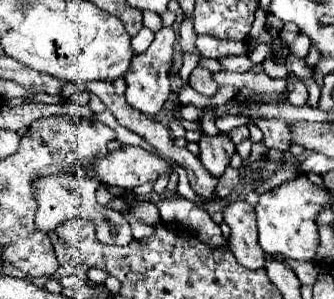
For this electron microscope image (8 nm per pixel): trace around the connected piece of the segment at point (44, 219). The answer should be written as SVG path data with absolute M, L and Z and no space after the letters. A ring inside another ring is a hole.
M57 174L57 176L45 176L45 178L37 178L37 182L33 182L33 196L37 198L37 230L43 232L53 232L59 224L73 220L73 218L83 218L83 220L91 220L95 222L95 236L99 242L103 244L117 244L117 246L125 246L129 244L131 238L131 226L129 222L123 218L121 212L115 212L111 208L105 208L101 204L97 204L95 200L95 190L97 190L97 182L93 180L85 180L79 178L77 174ZM111 228L117 228L117 234L111 234Z

